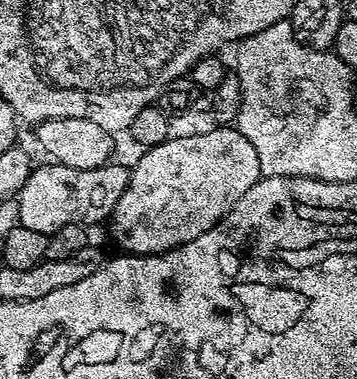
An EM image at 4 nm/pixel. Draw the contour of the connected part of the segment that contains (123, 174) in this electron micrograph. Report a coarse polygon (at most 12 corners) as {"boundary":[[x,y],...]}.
{"boundary":[[118,161],[35,166],[17,222],[48,237],[105,224],[128,189]]}

